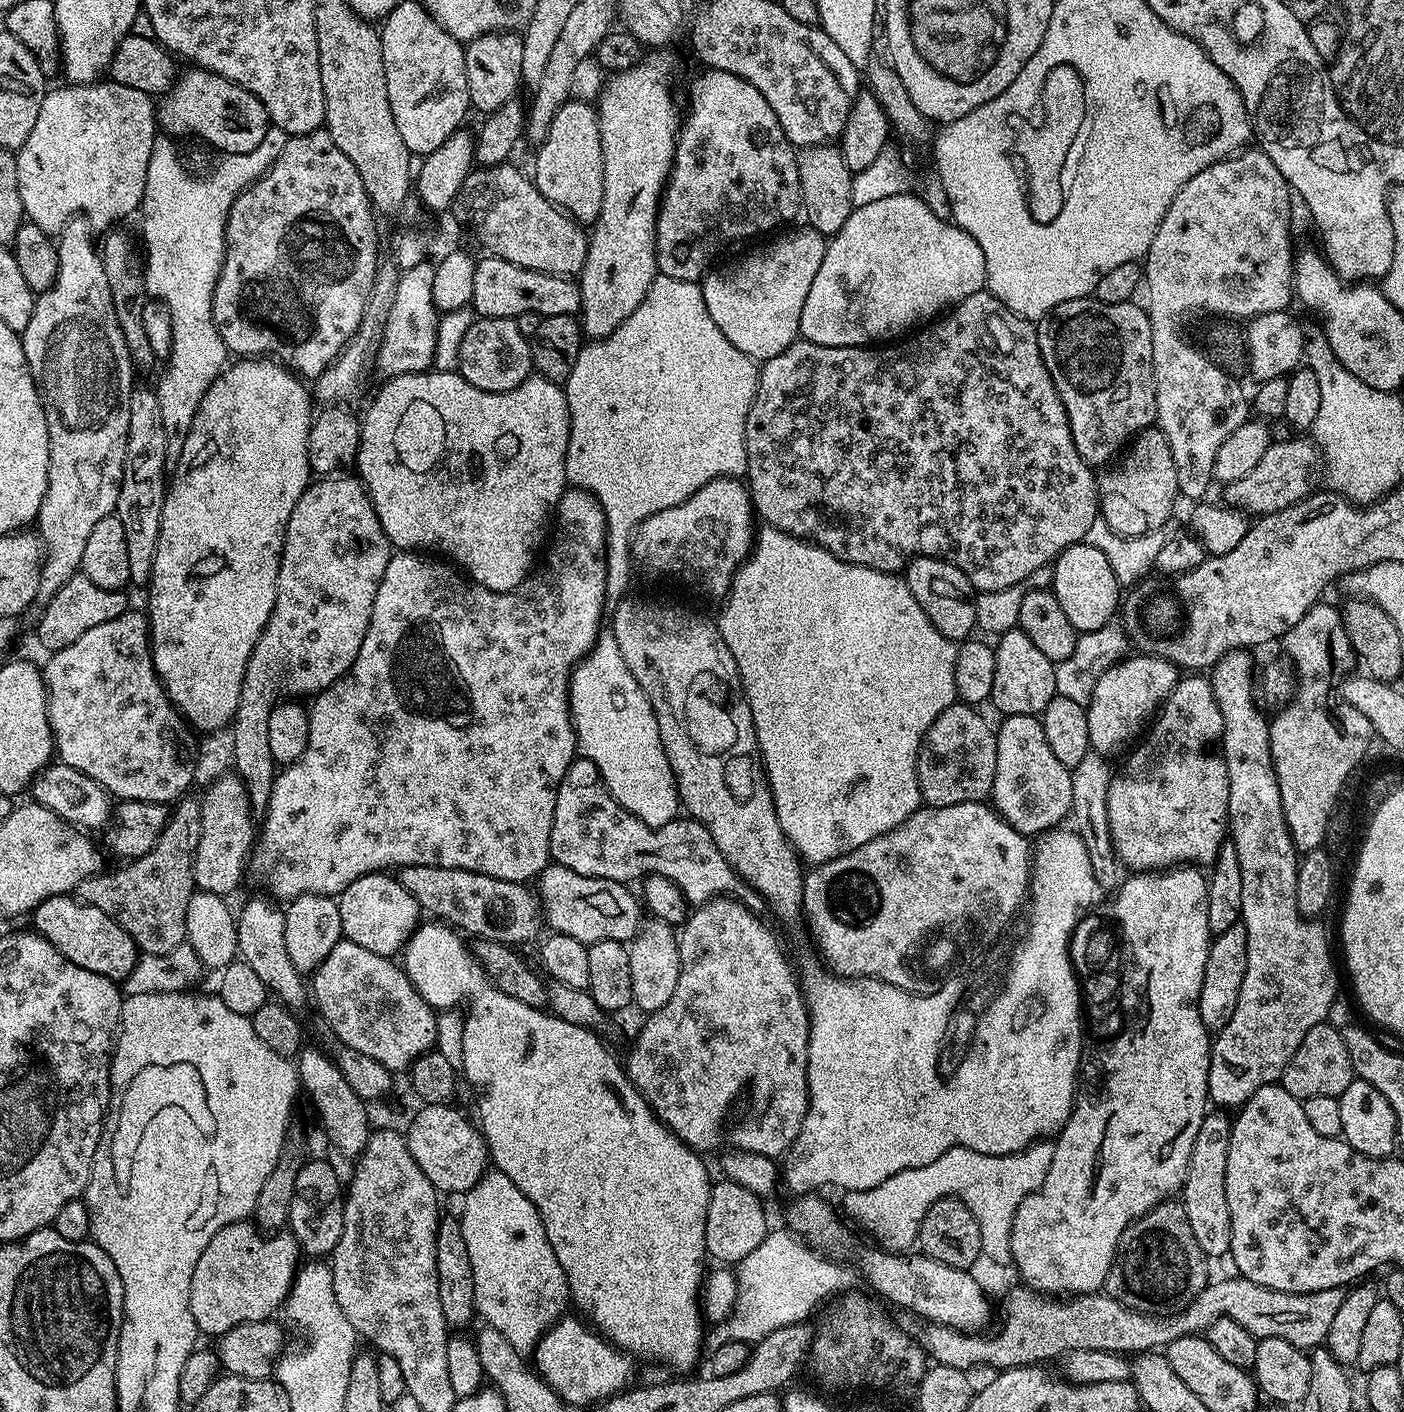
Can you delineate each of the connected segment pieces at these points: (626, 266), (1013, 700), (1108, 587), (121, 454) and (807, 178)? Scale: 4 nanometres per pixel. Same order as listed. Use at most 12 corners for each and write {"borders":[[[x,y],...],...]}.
{"borders":[[[662,54],[598,101],[602,210],[582,266],[583,335],[646,298],[681,109]],[[1019,627],[995,641],[990,704],[1039,717],[1056,665]],[[1085,542],[1056,557],[1050,591],[1077,633],[1113,623],[1122,585]],[[73,218],[22,334],[50,438],[39,595],[115,513],[134,365]],[[835,143],[796,153],[807,223],[836,235],[853,210],[854,173]]]}

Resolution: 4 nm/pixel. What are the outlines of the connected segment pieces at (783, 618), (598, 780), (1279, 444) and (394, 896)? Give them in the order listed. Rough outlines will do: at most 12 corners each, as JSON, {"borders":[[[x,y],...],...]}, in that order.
{"borders":[[[757,531],[718,615],[815,866],[922,804],[957,641]],[[573,760],[548,855],[619,884],[662,874],[692,906],[742,888],[710,830],[660,828]],[[1277,439],[1223,485],[1223,503],[1256,518],[1300,503],[1318,480],[1311,439]],[[395,875],[338,897],[343,939],[389,958],[422,920]]]}

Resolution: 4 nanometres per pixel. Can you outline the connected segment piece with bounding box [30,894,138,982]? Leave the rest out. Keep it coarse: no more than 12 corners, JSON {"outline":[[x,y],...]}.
{"outline":[[72,894],[31,927],[74,966],[122,982],[138,949],[114,918]]}

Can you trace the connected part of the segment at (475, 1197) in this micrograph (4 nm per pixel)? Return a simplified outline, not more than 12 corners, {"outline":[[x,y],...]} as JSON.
{"outline":[[485,1172],[458,1219],[477,1313],[531,1353],[570,1304],[534,1202]]}

